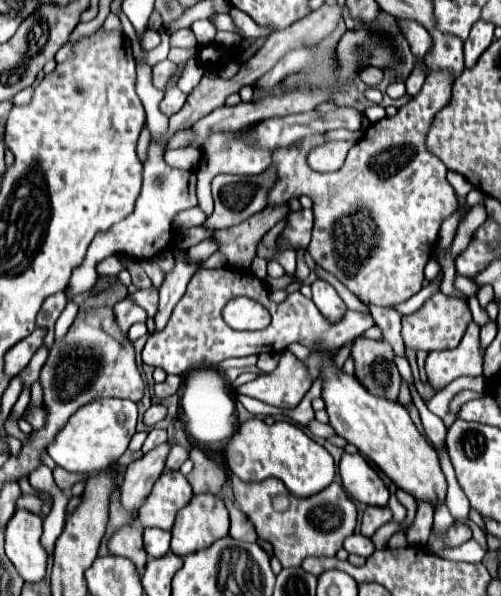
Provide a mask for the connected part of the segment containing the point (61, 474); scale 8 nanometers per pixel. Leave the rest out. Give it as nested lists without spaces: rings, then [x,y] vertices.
[[[55,468],[53,470],[53,478],[55,478],[55,484],[63,490],[63,492],[69,492],[71,490],[71,486],[77,482],[77,480],[83,480],[85,476],[81,476],[81,474],[71,474],[71,472],[67,472],[67,470],[63,470],[63,468]]]

